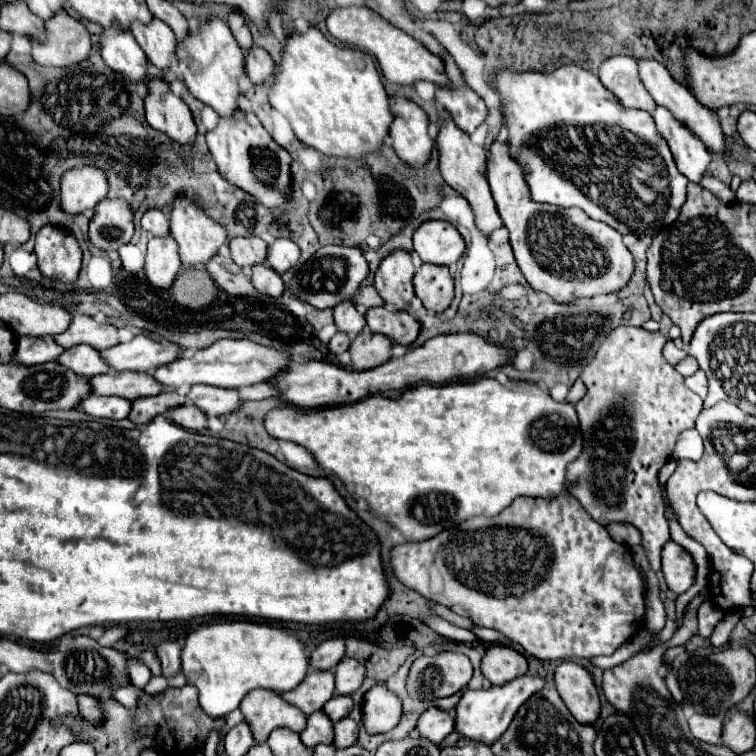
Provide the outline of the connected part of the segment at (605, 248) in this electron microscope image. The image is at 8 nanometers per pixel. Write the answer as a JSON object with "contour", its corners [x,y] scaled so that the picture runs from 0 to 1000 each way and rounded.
{"contour":[[[652,187],[647,202],[649,208],[644,210],[642,234],[663,292],[676,308],[684,351],[708,385],[729,390],[737,401],[755,401],[766,393],[813,388],[829,377],[840,351],[819,306],[776,287],[769,276],[742,276],[737,271],[702,266],[692,221],[673,205],[671,187]]]}

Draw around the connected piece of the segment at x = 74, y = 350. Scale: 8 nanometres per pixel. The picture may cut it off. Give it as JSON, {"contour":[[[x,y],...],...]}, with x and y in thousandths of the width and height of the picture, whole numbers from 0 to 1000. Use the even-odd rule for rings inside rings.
{"contour":[[[97,456],[91,462],[86,462],[75,478],[94,488],[97,493],[107,496],[107,499],[126,499],[131,493],[142,493],[144,485],[142,480],[134,475],[131,464],[126,464],[120,456]]]}

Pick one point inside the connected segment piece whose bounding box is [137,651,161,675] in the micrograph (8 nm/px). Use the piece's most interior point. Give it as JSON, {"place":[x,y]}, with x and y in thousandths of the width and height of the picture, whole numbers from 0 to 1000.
{"place":[197,870]}

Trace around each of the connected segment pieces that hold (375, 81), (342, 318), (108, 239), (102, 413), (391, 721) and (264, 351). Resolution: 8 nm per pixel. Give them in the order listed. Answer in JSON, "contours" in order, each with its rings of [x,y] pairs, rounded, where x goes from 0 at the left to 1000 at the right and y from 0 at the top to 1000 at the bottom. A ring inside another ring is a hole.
{"contours":[[[[409,36],[409,41],[401,46],[390,44],[380,52],[374,65],[374,81],[366,86],[364,104],[356,118],[356,134],[369,149],[380,155],[398,189],[411,192],[435,208],[480,210],[485,202],[501,202],[509,189],[509,181],[515,179],[520,157],[517,128],[512,126],[504,110],[491,73],[475,65],[438,57],[417,36]]],[[[464,396],[448,401],[443,409],[443,430],[451,440],[459,440],[459,443],[472,443],[478,440],[478,435],[483,433],[483,419],[472,414],[470,403]]],[[[136,263],[126,274],[126,284],[118,295],[118,321],[134,332],[155,332],[176,313],[176,284],[165,266]],[[157,303],[157,311],[149,308]]],[[[115,522],[102,536],[104,544],[120,549],[120,552],[142,552],[142,554],[165,554],[173,544],[173,530],[165,530],[160,525],[128,525]]],[[[496,906],[483,917],[480,925],[480,962],[485,970],[512,970],[530,948],[530,927],[515,911]]],[[[290,448],[282,456],[263,462],[255,472],[245,472],[245,475],[234,475],[229,480],[213,483],[205,488],[202,499],[205,504],[210,504],[218,512],[239,512],[242,507],[247,509],[279,509],[279,512],[319,512],[319,509],[337,509],[337,507],[348,507],[356,499],[366,496],[374,483],[380,480],[380,475],[356,459],[340,456],[329,448]]]]}

